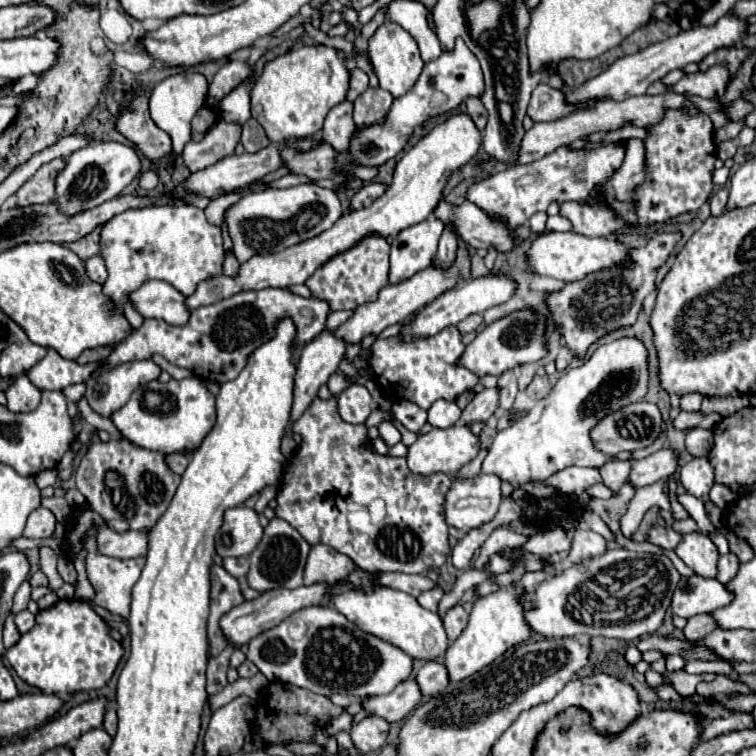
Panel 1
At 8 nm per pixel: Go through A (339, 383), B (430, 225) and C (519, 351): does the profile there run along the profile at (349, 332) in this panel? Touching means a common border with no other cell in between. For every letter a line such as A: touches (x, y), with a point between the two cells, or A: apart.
A: apart
B: touches (411, 276)
C: apart

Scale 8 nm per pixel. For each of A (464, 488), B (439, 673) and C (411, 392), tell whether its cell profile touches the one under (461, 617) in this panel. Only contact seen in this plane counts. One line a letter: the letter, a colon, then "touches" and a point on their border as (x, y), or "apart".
A: apart
B: apart
C: apart

